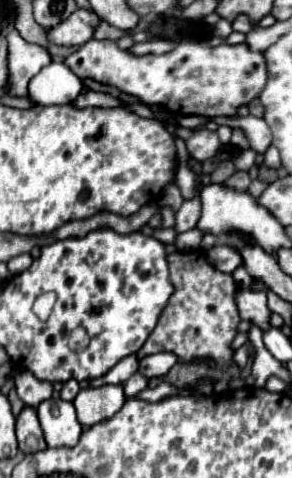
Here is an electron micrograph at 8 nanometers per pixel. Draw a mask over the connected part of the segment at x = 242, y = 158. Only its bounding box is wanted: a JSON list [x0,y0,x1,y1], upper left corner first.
[234,148,256,170]

